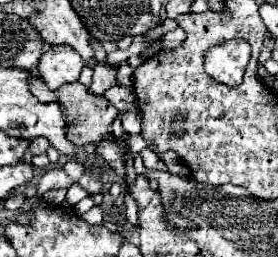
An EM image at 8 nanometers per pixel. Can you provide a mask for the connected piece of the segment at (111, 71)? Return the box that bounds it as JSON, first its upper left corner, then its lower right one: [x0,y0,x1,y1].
[88,63,118,95]

